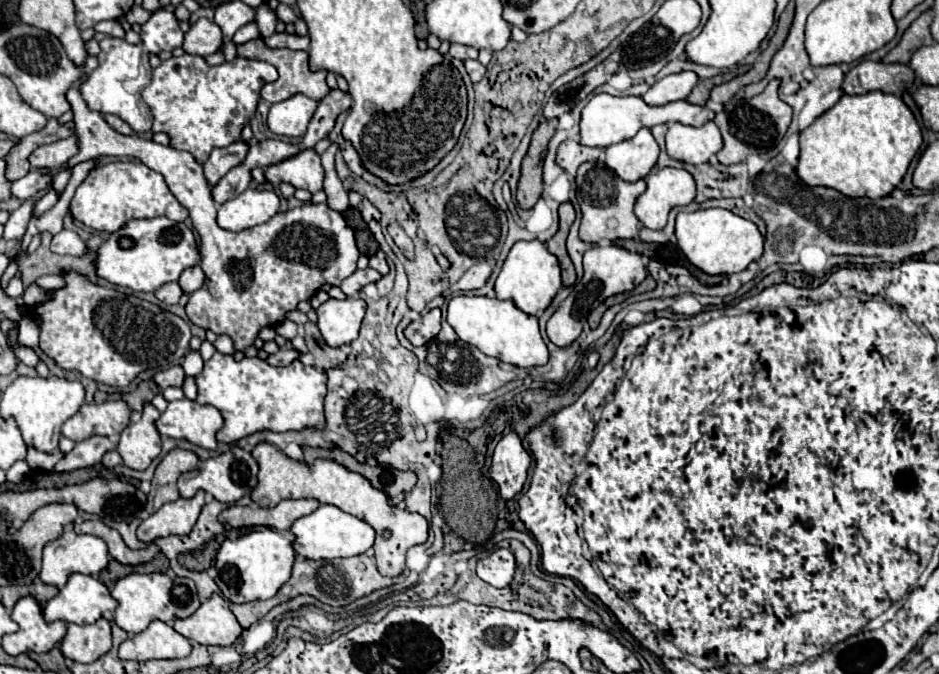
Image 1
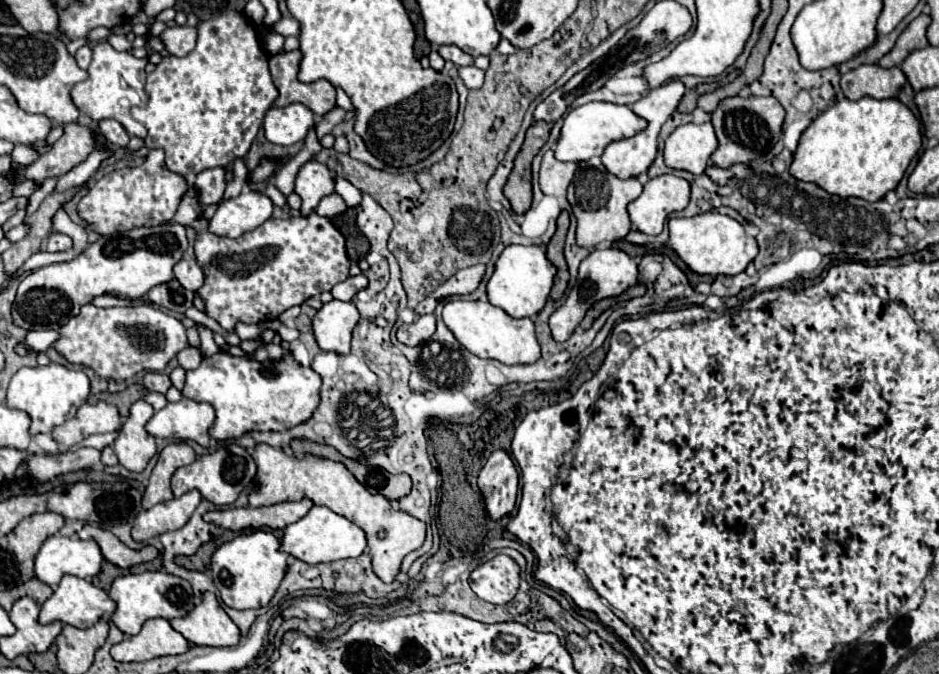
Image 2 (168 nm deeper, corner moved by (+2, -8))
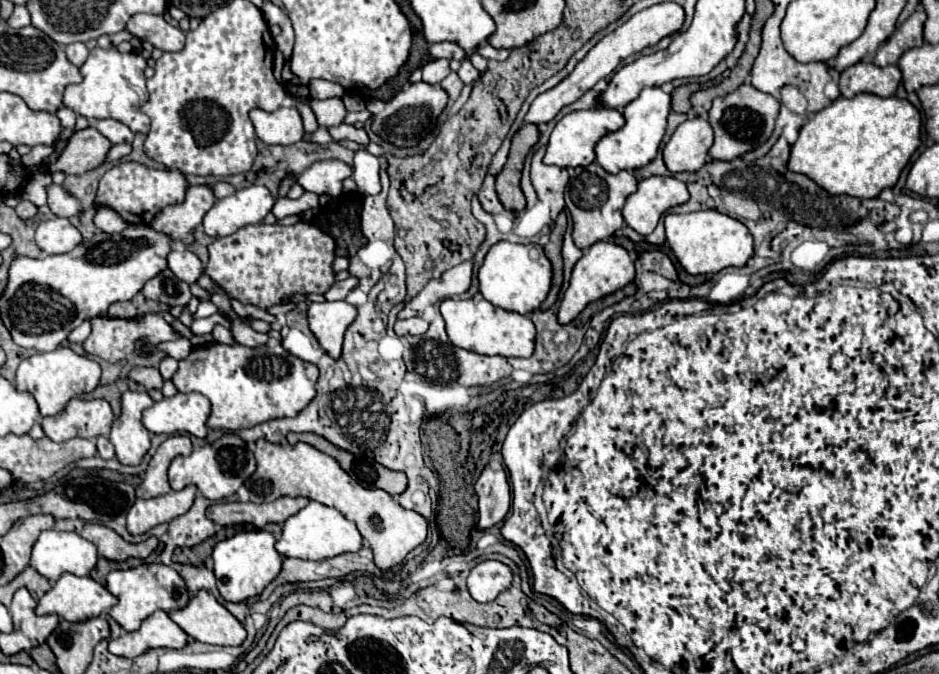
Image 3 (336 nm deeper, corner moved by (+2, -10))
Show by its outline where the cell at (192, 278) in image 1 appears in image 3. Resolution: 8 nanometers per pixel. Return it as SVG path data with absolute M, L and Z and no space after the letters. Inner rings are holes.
M175 246L171 250L167 262L169 262L169 268L173 270L173 274L179 280L187 282L187 284L195 284L201 278L201 274L203 274L201 260L193 252L185 250L183 246Z

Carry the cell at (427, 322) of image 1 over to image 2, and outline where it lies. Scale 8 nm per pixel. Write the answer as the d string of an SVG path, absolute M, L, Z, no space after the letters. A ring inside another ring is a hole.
M425 314L411 324L403 324L397 330L397 340L407 346L417 346L429 340L433 332L435 332L435 314Z

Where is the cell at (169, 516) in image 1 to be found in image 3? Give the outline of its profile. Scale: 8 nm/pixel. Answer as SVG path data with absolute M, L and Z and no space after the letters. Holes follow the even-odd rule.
M189 486L179 492L171 490L169 494L163 494L157 498L137 500L127 514L129 534L133 534L133 536L145 534L159 524L165 524L165 522L171 522L173 518L183 516L193 506L195 492L197 492L197 488Z

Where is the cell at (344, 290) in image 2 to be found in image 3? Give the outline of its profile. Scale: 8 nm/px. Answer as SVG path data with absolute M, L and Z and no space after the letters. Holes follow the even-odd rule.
M351 276L351 278L343 280L343 282L337 282L337 284L333 284L333 286L325 292L325 298L327 298L327 300L345 300L345 296L347 296L357 284L359 284L359 280L357 280L355 276Z

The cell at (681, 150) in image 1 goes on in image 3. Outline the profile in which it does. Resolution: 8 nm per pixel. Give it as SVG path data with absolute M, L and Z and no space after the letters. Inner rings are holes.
M705 118L685 120L677 126L671 140L663 148L669 172L697 172L707 162L713 144L713 128Z

